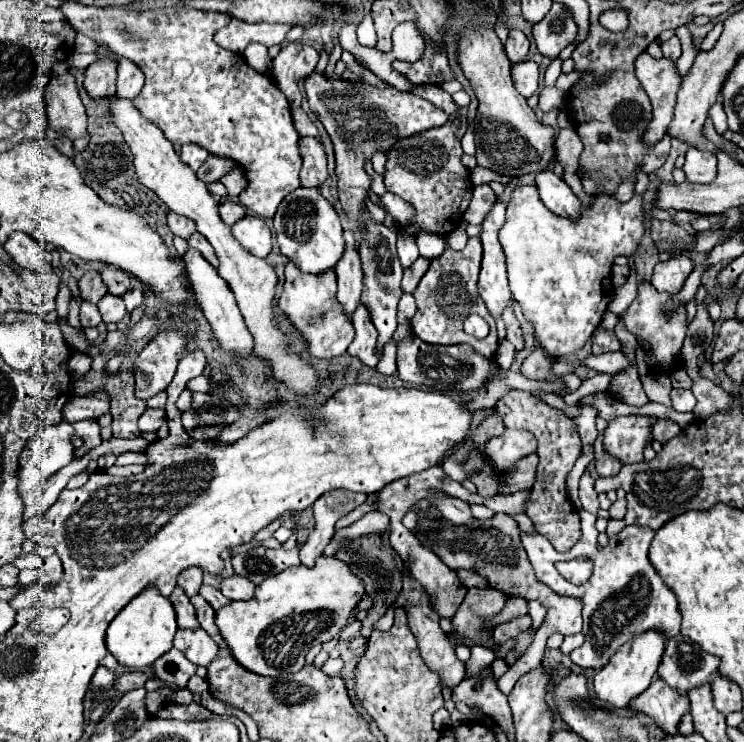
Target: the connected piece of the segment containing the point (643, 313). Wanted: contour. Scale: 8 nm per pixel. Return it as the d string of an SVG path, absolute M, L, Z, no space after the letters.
M641 284L637 298L633 300L627 314L623 316L623 322L625 322L625 326L631 334L641 336L651 344L653 356L659 362L673 362L681 356L681 346L683 346L685 330L687 330L687 324L685 324L687 314L685 314L685 308L679 308L677 316L661 316L661 308L663 308L665 300L671 300L671 296L663 294L663 292L657 292L651 284Z

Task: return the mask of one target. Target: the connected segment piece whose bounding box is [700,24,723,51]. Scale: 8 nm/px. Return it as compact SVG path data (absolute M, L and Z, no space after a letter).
M717 24L717 26L707 34L700 46L700 50L709 51L713 48L717 40L719 40L719 36L721 36L721 28L723 28L723 26Z

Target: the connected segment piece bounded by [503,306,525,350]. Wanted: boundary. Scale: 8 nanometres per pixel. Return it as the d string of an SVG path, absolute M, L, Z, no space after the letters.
M511 306L505 308L505 312L503 312L503 320L505 320L505 326L507 326L507 340L509 340L517 350L523 350L523 348L525 348L525 342L523 342L521 322L515 318Z

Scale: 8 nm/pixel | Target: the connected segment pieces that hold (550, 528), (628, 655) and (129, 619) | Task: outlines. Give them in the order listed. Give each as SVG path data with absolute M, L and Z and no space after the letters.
M521 390L507 392L503 400L497 402L495 408L497 412L501 412L507 428L521 428L537 438L537 450L535 450L535 454L539 456L537 480L525 502L525 514L531 518L535 530L543 534L555 546L555 550L559 552L571 550L581 538L579 514L571 504L571 500L567 498L565 490L567 474L581 454L581 438L577 426L561 410L547 406L539 396Z
M657 630L643 632L635 636L629 644L623 644L609 660L607 666L603 666L595 678L593 686L597 692L597 698L607 702L611 708L625 708L635 696L639 696L655 678L655 672L661 664L661 656L665 650L665 638Z
M147 588L141 596L133 598L109 624L105 634L107 652L115 656L115 660L127 670L141 670L151 666L157 658L173 648L173 636L177 630L175 610L169 598L163 598L155 588Z

